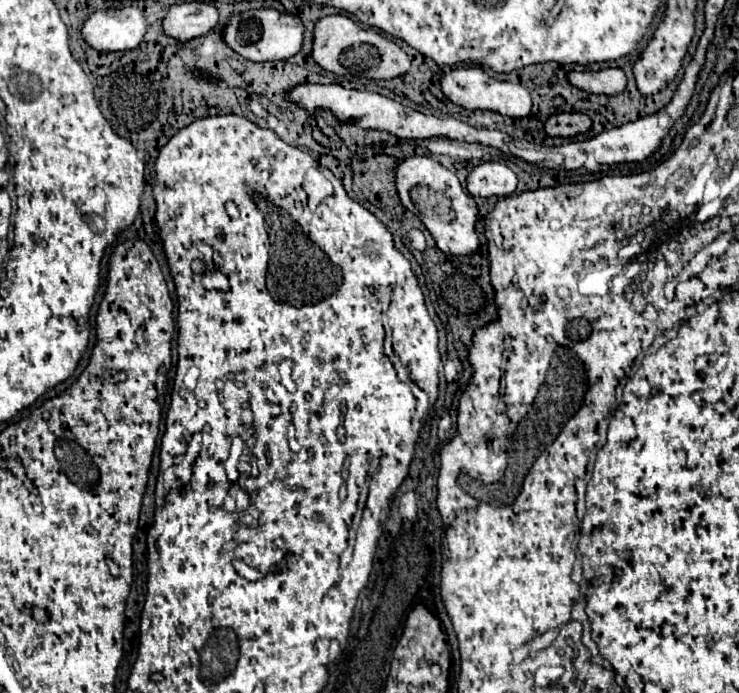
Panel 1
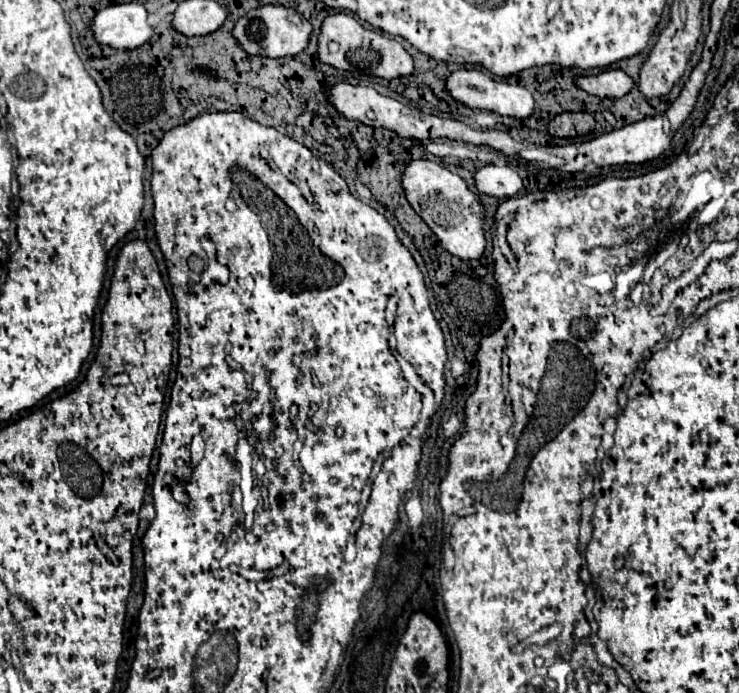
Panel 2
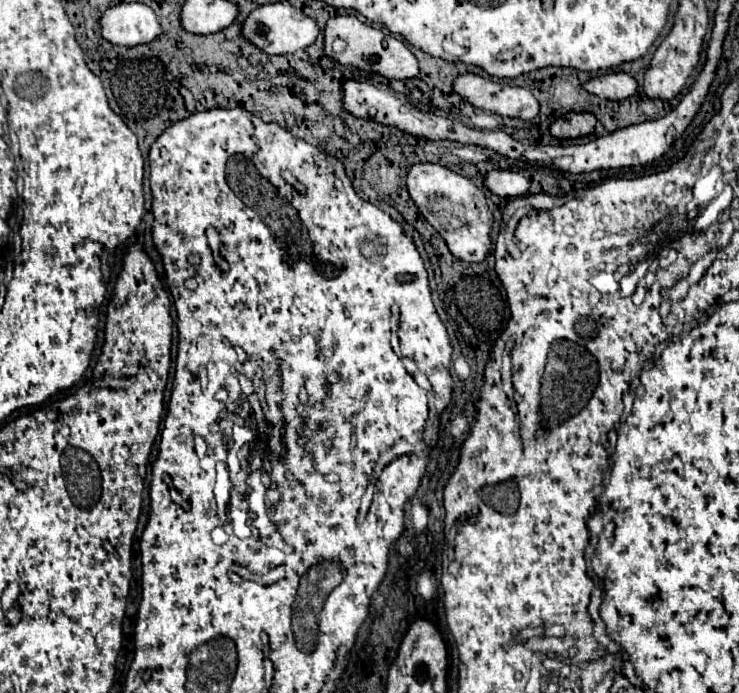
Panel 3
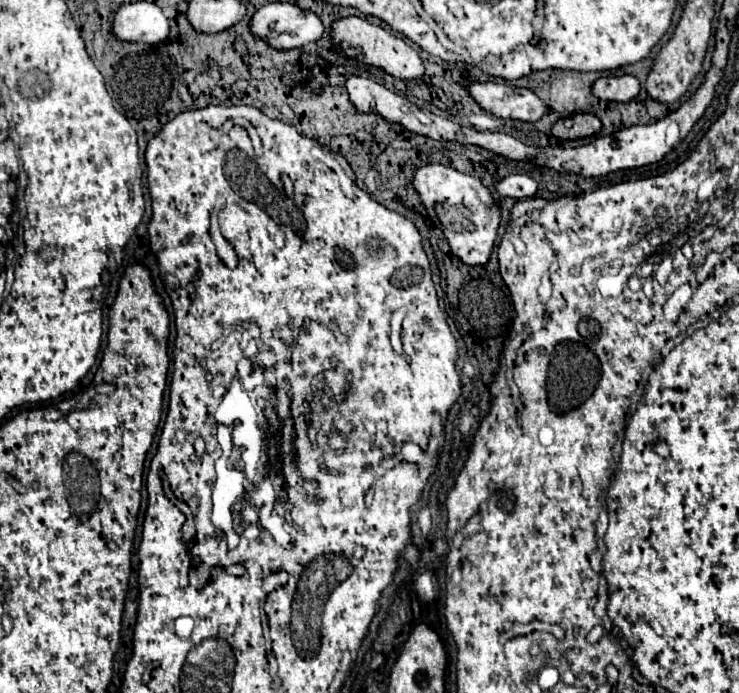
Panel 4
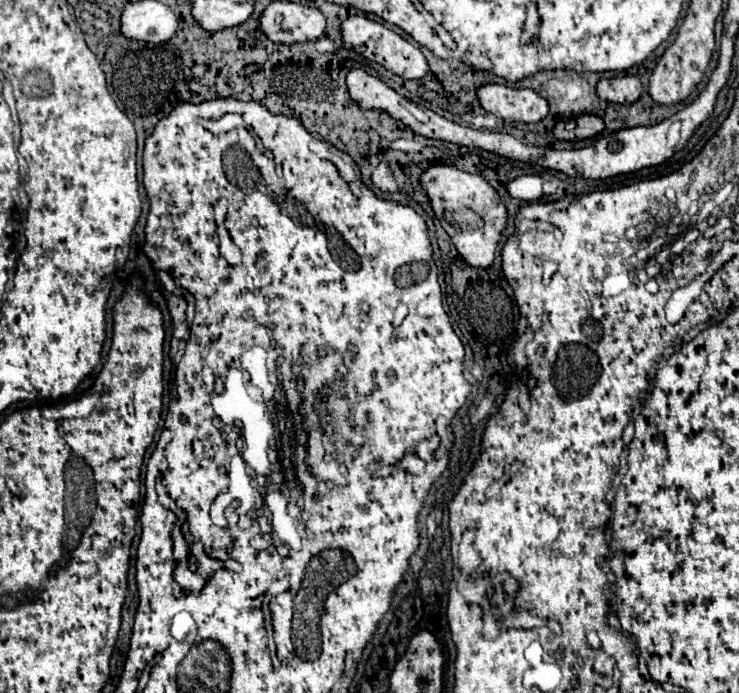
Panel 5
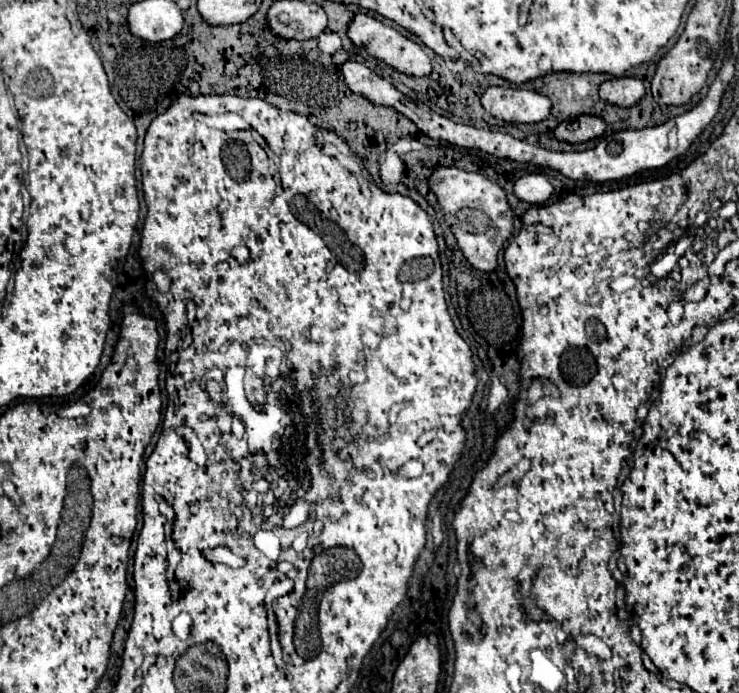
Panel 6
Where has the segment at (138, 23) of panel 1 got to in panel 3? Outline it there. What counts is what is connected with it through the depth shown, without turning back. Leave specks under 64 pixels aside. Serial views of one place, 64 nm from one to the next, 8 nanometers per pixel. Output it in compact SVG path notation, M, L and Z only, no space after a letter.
M116 4L100 16L102 38L116 46L140 46L160 34L156 14L146 4Z

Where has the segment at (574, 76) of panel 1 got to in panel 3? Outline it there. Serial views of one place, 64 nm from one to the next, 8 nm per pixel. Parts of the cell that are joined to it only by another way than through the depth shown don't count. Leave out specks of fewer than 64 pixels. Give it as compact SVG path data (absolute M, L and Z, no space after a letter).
M610 72L604 76L596 76L584 84L586 92L598 98L608 98L608 100L630 98L636 92L636 88L638 88L636 80L626 72Z

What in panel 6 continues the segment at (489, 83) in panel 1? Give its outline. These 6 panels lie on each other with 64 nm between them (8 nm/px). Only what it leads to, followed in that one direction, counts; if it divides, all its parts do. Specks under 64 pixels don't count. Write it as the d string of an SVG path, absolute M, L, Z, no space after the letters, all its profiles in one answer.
M490 86L482 94L482 106L506 122L540 122L550 114L550 100L526 88Z

